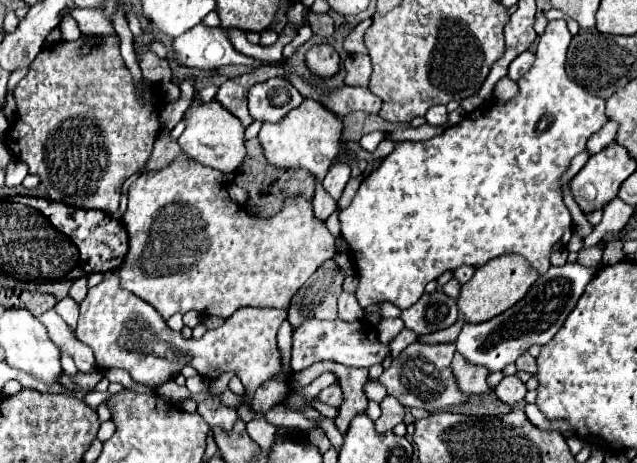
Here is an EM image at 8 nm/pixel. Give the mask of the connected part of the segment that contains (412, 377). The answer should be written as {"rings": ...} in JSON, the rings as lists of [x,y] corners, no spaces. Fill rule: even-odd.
{"rings":[[[413,342],[409,344],[397,358],[393,358],[391,366],[375,380],[387,388],[389,396],[395,396],[405,408],[425,408],[429,412],[447,408],[451,404],[467,402],[469,396],[461,394],[451,372],[451,358],[453,358],[451,342],[445,344],[427,344],[427,342]]]}

